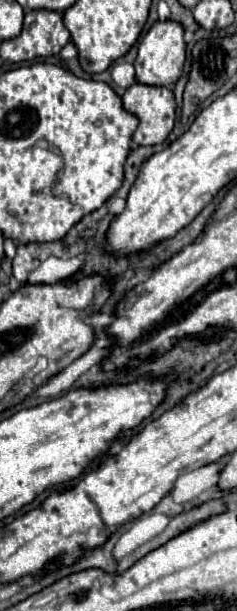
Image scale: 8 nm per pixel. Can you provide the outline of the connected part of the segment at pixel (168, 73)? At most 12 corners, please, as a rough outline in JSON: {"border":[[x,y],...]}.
{"border":[[157,21],[139,43],[139,83],[173,85],[185,63],[183,25]]}

